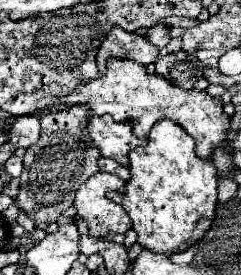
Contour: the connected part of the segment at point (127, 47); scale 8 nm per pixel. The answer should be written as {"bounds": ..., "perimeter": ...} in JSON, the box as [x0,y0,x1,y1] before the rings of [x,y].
{"bounds":[97,28,159,74],"perimeter":[[[111,28],[109,36],[99,48],[97,54],[97,68],[105,74],[107,60],[109,58],[121,58],[121,60],[135,60],[143,66],[155,64],[159,56],[159,48],[153,46],[145,36],[129,34],[123,28]]]}

